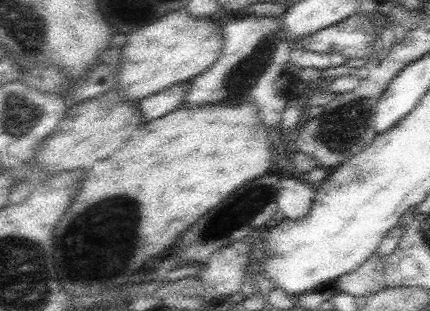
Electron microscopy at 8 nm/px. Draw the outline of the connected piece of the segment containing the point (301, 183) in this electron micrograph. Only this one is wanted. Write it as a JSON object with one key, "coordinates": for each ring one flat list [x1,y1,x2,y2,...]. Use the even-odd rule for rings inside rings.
{"coordinates":[[280,177,279,180,277,209,284,213,285,219,302,221,312,209,315,186,308,184,303,177]]}

